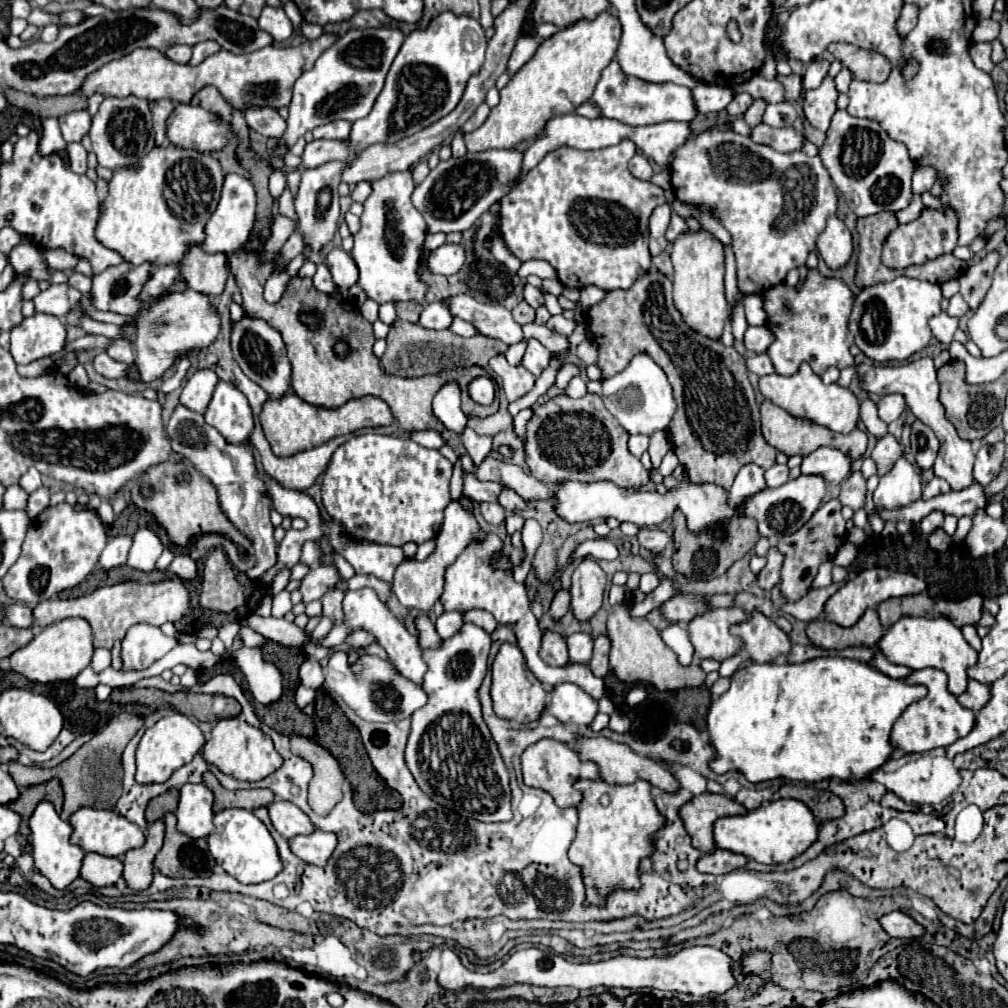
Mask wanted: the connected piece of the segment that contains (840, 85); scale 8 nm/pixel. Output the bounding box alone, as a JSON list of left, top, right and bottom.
[835,68,853,92]

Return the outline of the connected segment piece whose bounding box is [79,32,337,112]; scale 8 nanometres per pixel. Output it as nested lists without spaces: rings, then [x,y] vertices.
[[[323,32],[317,40],[303,40],[299,46],[265,46],[261,50],[255,50],[251,54],[233,54],[227,50],[221,50],[209,58],[205,58],[199,66],[183,66],[183,64],[173,64],[169,58],[165,58],[163,52],[159,50],[149,50],[149,48],[137,48],[131,54],[121,56],[119,60],[111,60],[109,64],[101,66],[97,72],[89,74],[81,88],[79,94],[89,98],[95,92],[103,96],[113,96],[113,98],[127,98],[127,96],[137,96],[145,100],[173,100],[181,104],[189,104],[195,92],[199,92],[203,86],[213,84],[223,98],[237,110],[245,110],[249,104],[255,106],[265,106],[269,104],[271,108],[281,108],[291,102],[291,90],[295,80],[309,68],[313,68],[315,60],[337,40],[335,34]]]

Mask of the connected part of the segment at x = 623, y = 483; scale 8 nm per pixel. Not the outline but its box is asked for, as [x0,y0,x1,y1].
[525,394,649,488]

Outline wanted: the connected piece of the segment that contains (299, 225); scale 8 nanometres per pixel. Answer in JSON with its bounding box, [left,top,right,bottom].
[293,162,345,252]

